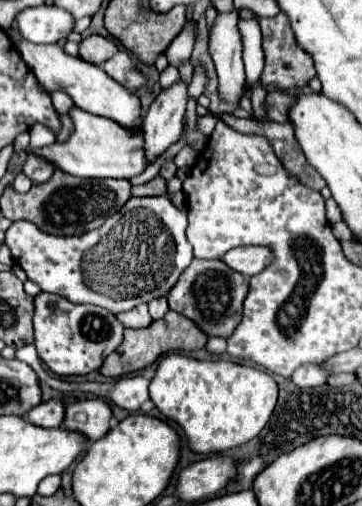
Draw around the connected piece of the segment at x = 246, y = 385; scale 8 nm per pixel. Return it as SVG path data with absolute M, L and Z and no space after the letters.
M169 353L159 361L155 377L149 385L149 397L167 419L175 421L183 429L189 449L193 453L207 455L229 451L257 437L257 433L265 427L275 409L277 383L267 373L249 365L239 365L231 361L197 361L179 353Z

